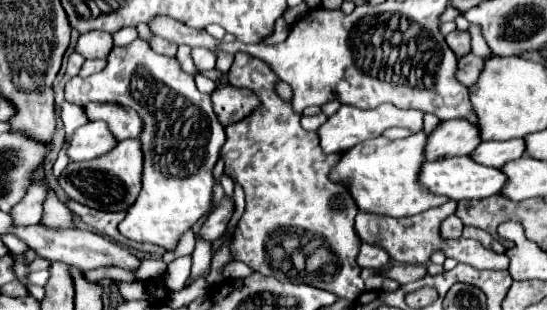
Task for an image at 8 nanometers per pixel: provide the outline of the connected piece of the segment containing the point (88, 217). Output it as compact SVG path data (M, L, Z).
M73 200L65 202L65 206L67 206L73 214L77 214L77 216L81 218L81 222L85 222L91 230L95 230L97 234L109 236L109 238L115 240L117 244L125 244L125 246L129 246L129 248L143 250L143 252L149 252L149 254L153 254L153 256L155 256L155 254L161 256L161 254L165 252L165 250L159 248L159 246L153 246L153 244L137 244L137 242L131 242L131 240L127 240L125 236L121 236L119 230L117 230L117 224L119 224L121 218L125 216L125 212L101 212L101 210L93 210L93 208L87 208L87 206L83 206L83 204L77 204L77 202L73 202Z

